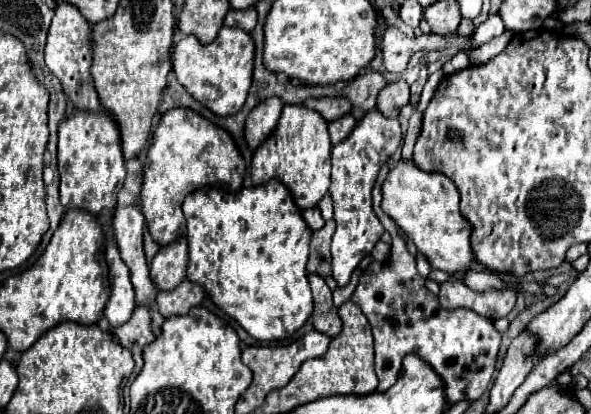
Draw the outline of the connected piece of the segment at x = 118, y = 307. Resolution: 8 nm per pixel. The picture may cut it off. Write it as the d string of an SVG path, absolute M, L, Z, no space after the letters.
M106 236L106 262L110 268L110 300L106 304L104 316L108 318L112 328L118 328L122 324L126 324L136 308L136 300L134 300L134 288L130 282L130 274L128 274L128 266L122 262L118 246L114 242L114 238Z

